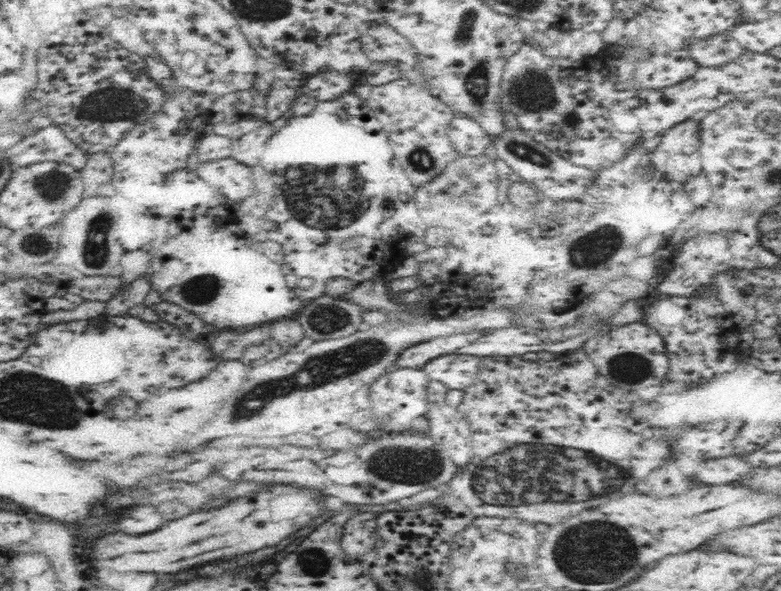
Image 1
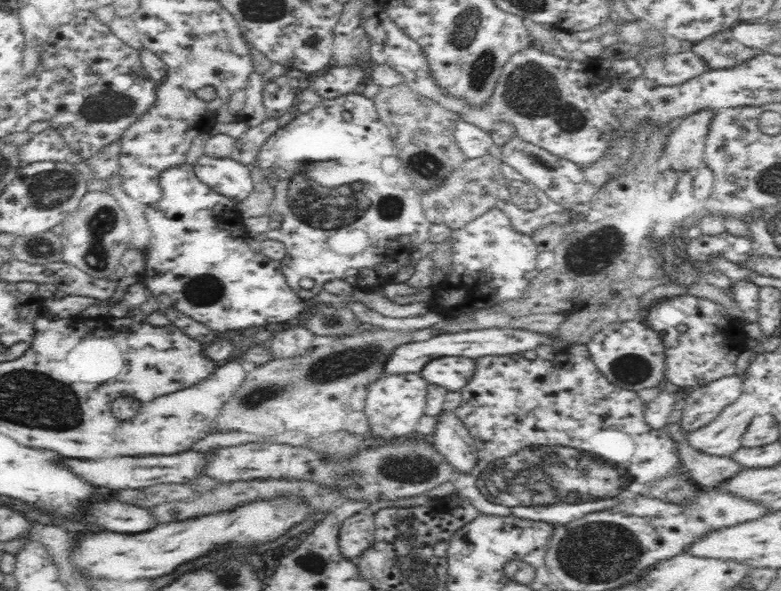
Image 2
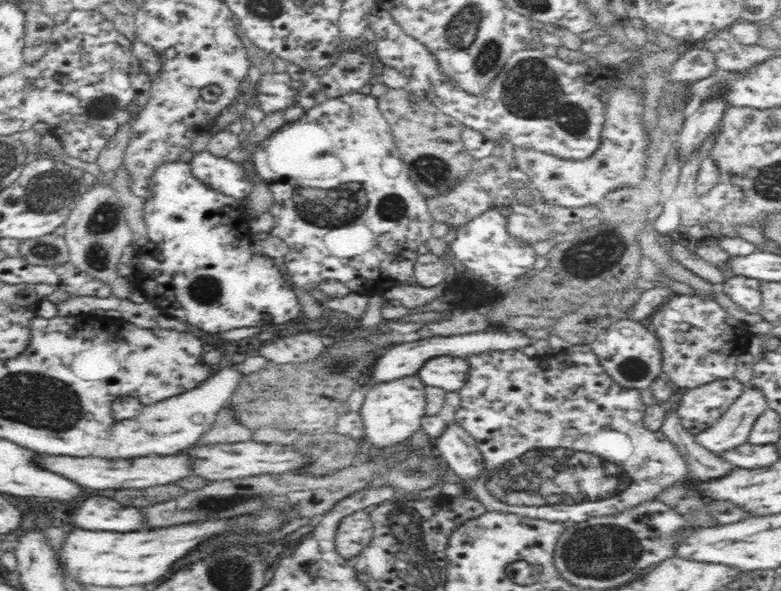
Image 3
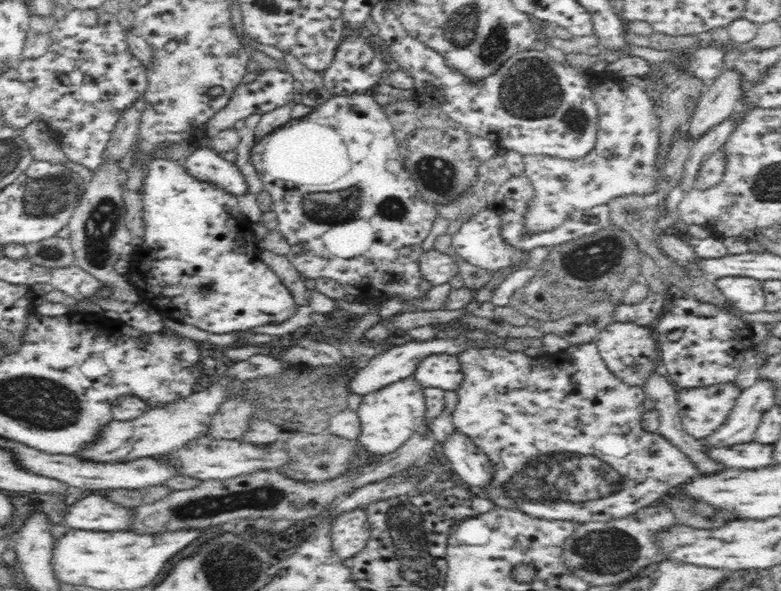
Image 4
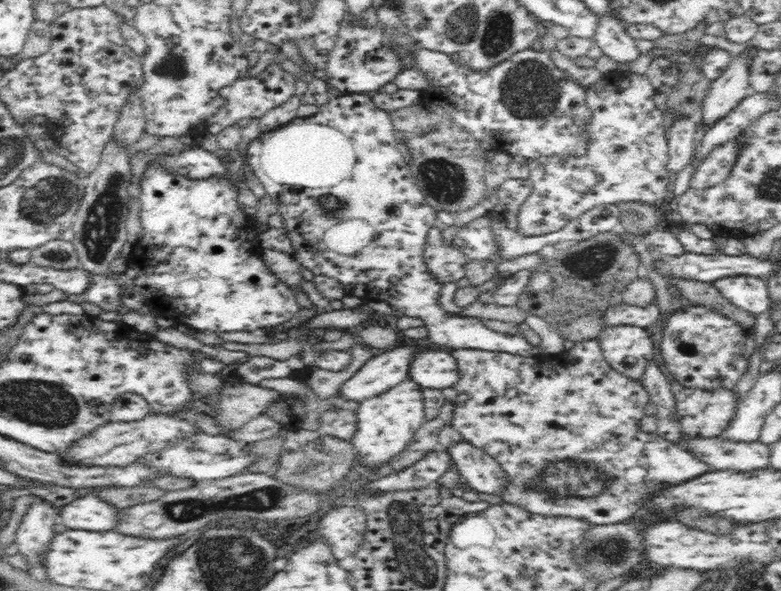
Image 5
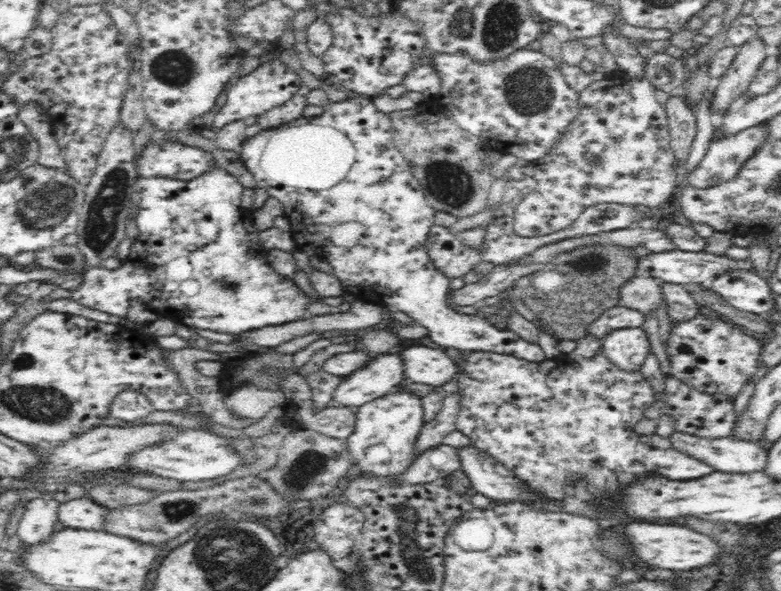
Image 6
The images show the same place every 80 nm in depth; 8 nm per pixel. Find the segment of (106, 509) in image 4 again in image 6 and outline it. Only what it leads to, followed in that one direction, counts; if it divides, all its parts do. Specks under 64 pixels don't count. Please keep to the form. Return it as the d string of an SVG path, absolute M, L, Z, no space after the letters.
M78 498L60 504L58 516L66 528L82 528L82 530L102 530L106 520L104 508L90 498Z

